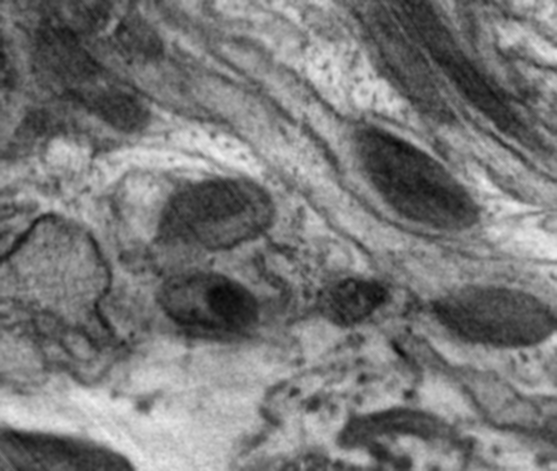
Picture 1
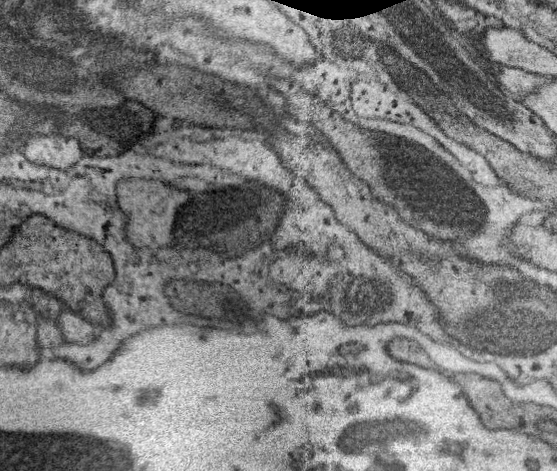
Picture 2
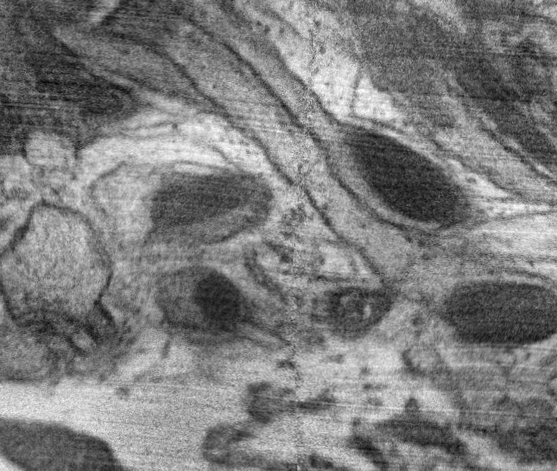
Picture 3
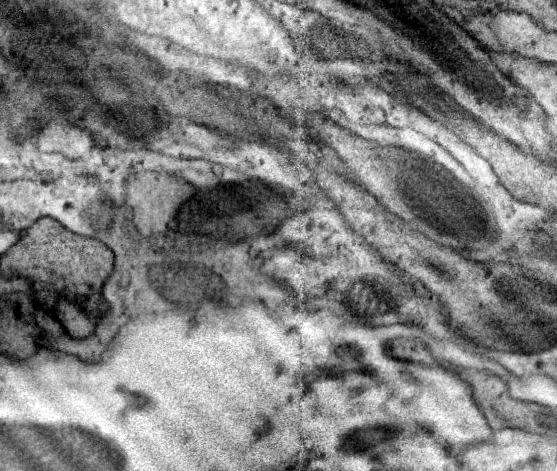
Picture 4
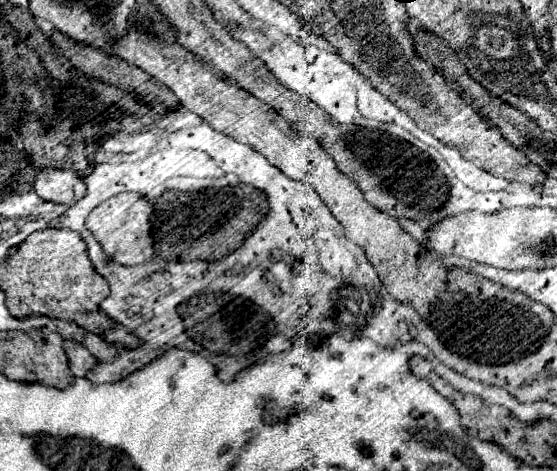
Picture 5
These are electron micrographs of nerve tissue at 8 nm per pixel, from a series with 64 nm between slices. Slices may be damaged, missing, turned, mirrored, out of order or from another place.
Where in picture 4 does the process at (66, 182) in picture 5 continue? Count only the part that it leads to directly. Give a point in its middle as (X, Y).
(73, 143)

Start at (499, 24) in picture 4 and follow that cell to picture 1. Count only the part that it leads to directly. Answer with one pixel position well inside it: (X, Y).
(519, 36)

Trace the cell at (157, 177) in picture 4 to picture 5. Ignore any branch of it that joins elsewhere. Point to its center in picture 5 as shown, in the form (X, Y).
(120, 222)

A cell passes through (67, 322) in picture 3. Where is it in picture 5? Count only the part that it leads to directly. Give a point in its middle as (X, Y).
(70, 331)

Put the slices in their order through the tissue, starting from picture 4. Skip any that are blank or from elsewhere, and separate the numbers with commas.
4, 2, 1, 3, 5

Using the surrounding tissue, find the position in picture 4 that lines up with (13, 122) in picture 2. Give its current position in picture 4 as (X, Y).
(26, 116)

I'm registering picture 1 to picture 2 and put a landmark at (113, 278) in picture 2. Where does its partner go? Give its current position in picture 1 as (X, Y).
(107, 282)

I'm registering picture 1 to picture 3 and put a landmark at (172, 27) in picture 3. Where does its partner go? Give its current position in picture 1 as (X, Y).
(162, 35)

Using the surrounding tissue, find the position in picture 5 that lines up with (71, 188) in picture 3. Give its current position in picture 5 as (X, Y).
(75, 212)

